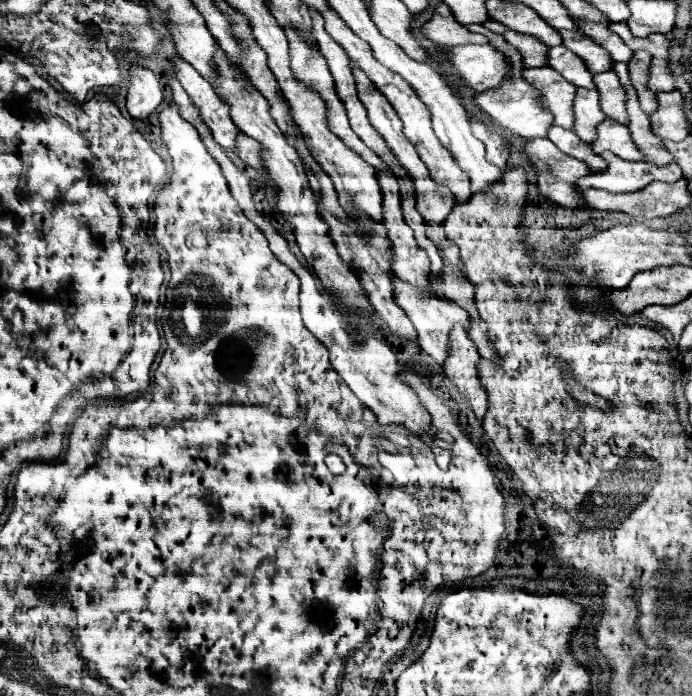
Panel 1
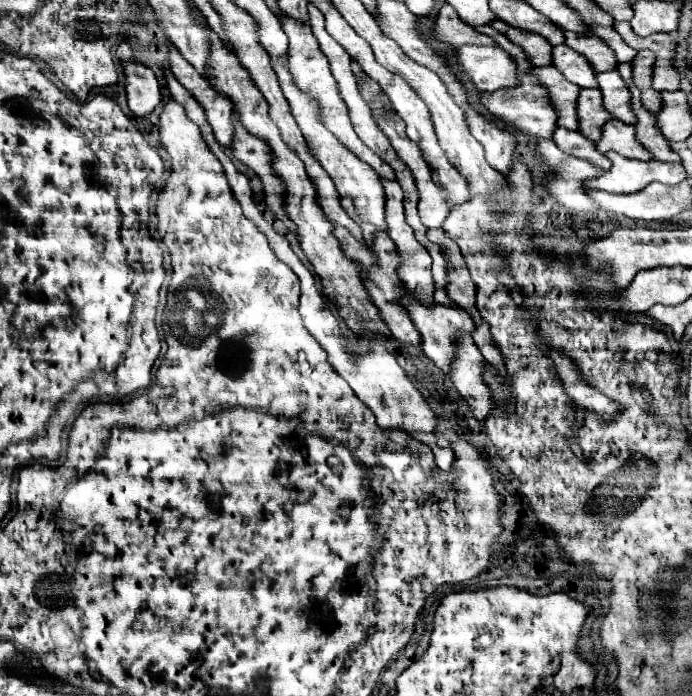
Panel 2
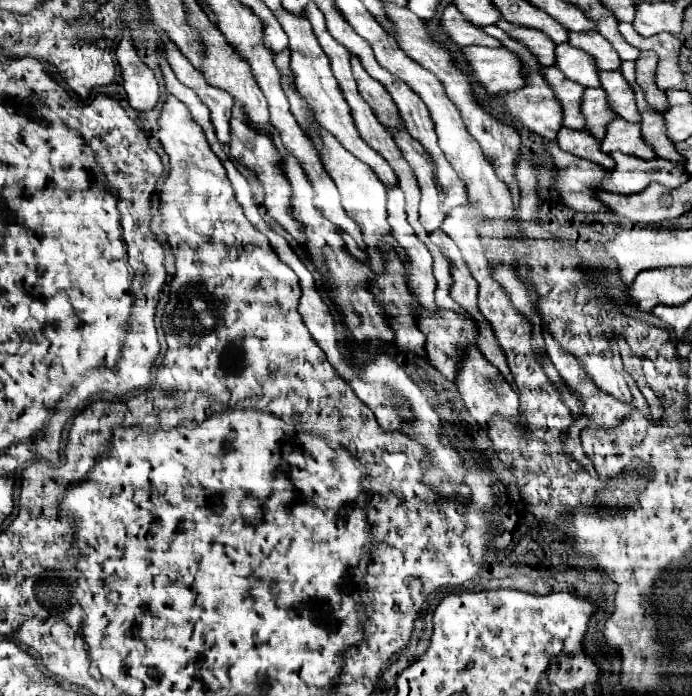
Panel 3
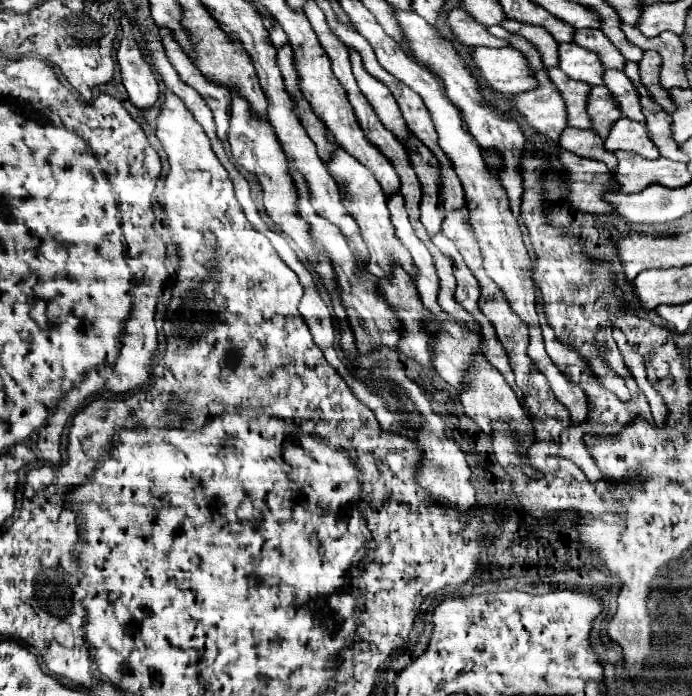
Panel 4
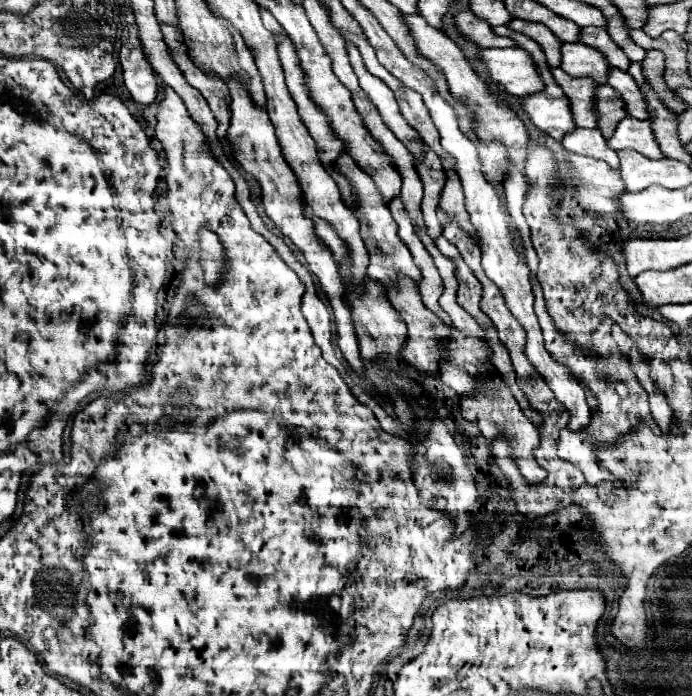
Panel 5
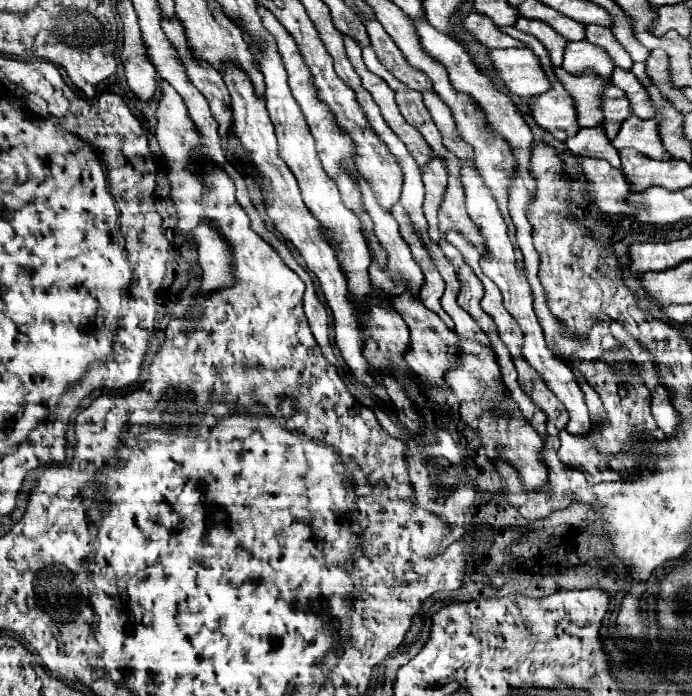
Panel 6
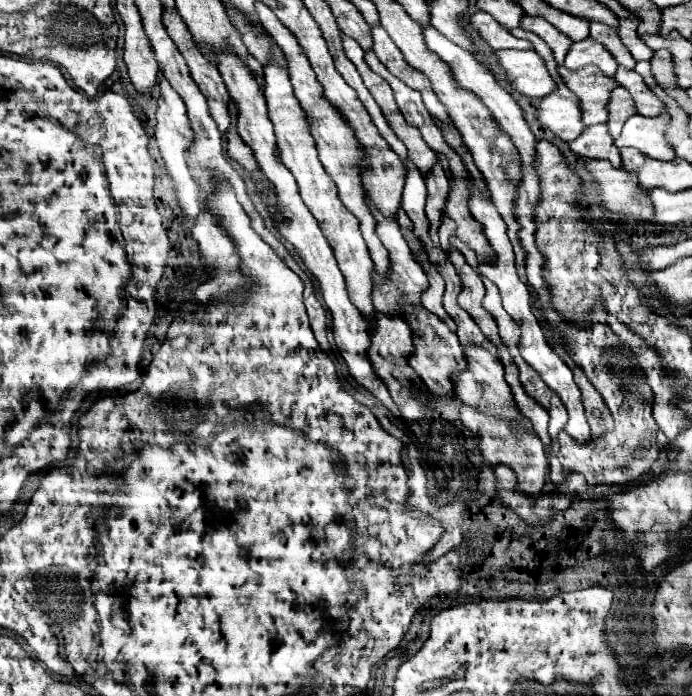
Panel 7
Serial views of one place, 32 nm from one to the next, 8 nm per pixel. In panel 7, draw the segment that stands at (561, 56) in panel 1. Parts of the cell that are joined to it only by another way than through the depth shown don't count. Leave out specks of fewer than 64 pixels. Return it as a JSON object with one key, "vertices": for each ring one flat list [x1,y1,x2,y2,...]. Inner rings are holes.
{"vertices":[[590,38,574,42,570,52,568,52,568,56,566,56,566,62,564,62,564,66,570,68,570,70,578,70,584,64,600,66,606,76,614,76,616,68,618,68,614,56,602,44,596,44]]}

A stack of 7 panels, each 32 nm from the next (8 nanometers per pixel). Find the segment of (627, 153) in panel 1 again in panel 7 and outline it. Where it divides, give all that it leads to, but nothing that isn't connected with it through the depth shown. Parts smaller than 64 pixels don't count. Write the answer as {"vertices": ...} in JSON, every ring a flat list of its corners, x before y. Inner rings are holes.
{"vertices":[[660,114,654,118,632,116,624,124,624,130,622,130,620,138,616,140,616,146,618,148,634,146,652,158,672,160,676,154,672,152,672,146,668,144,668,140,664,136,666,126,668,126,666,114]]}

